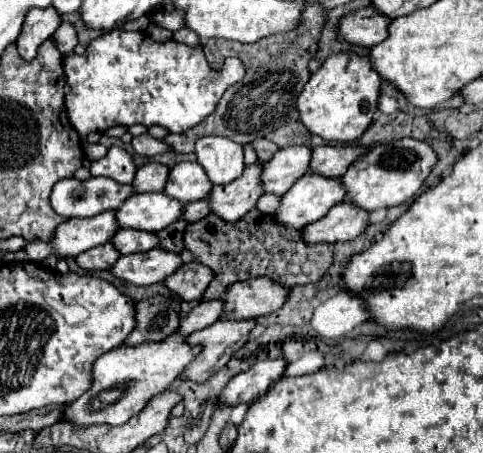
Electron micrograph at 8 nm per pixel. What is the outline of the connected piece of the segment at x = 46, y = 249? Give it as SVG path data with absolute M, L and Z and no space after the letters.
M104 212L94 218L68 218L56 226L56 232L48 242L36 238L26 242L24 250L32 262L40 262L46 256L70 258L110 242L116 230L118 222L114 220L114 212Z

